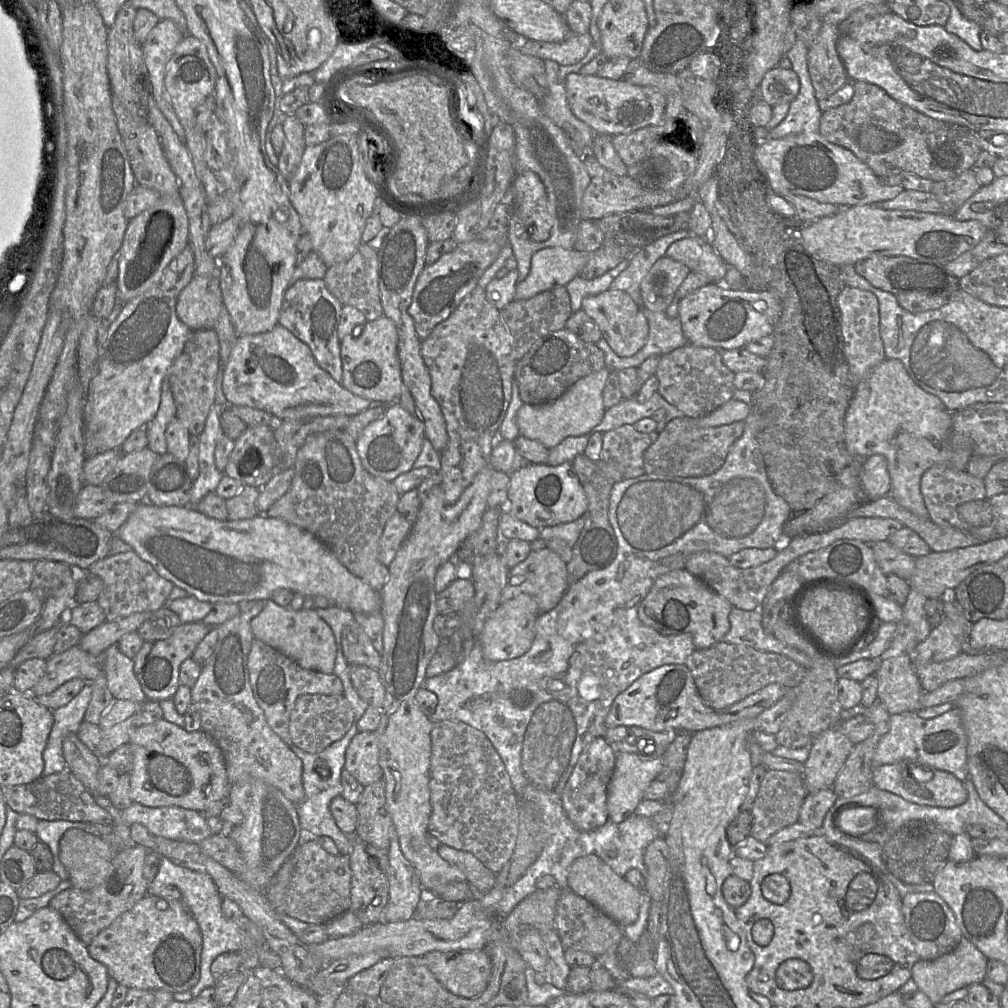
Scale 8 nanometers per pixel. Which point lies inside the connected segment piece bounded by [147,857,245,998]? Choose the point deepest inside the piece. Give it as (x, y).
(200, 895)

